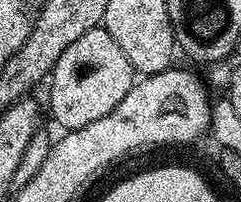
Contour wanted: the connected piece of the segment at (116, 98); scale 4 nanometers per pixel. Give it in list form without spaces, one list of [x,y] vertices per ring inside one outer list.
[[[103,26],[89,29],[82,37],[77,37],[51,70],[51,115],[60,123],[63,131],[81,129],[93,125],[93,121],[113,113],[125,98],[125,93],[136,83],[135,70],[129,65],[129,57],[117,49],[117,41],[109,37]]]

